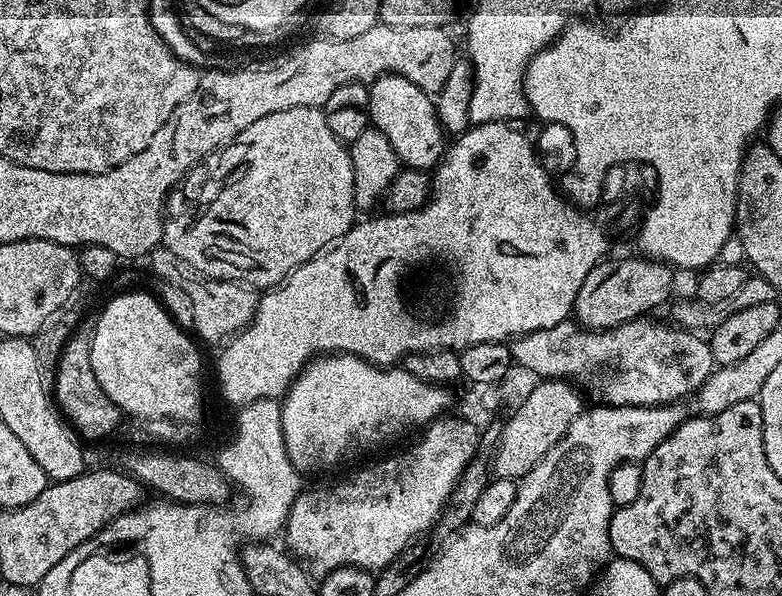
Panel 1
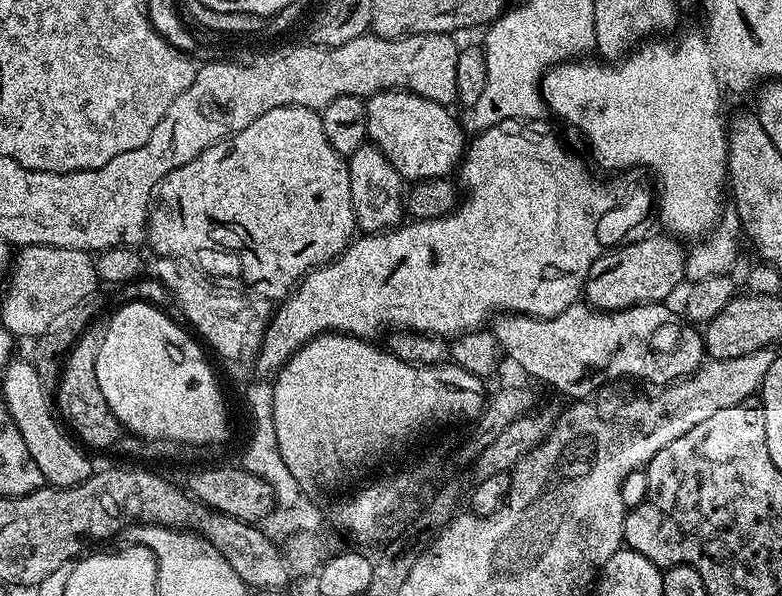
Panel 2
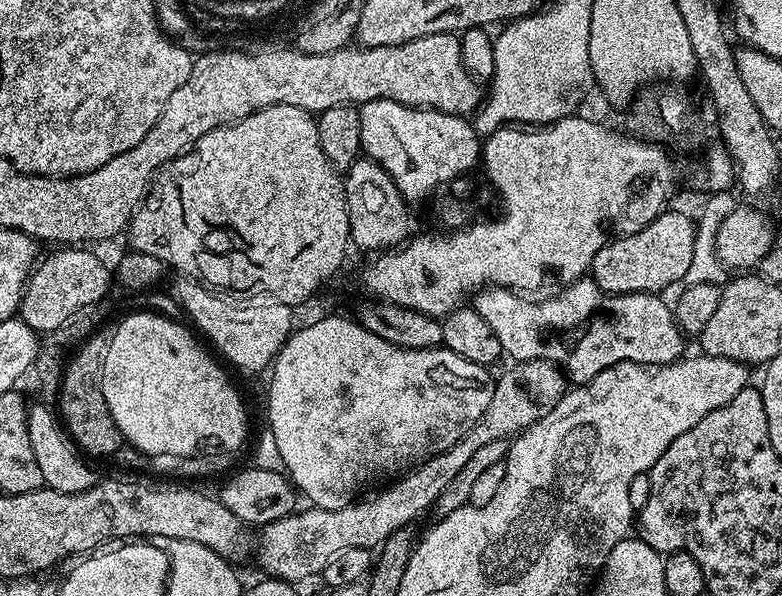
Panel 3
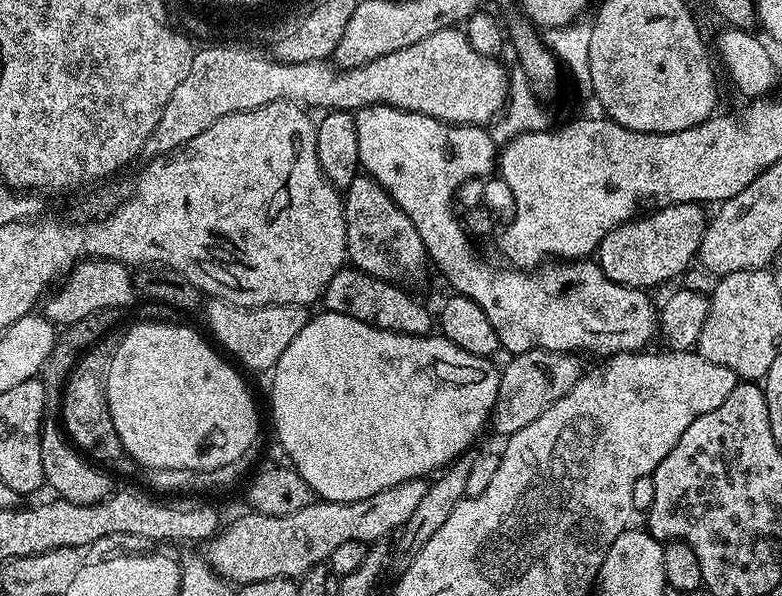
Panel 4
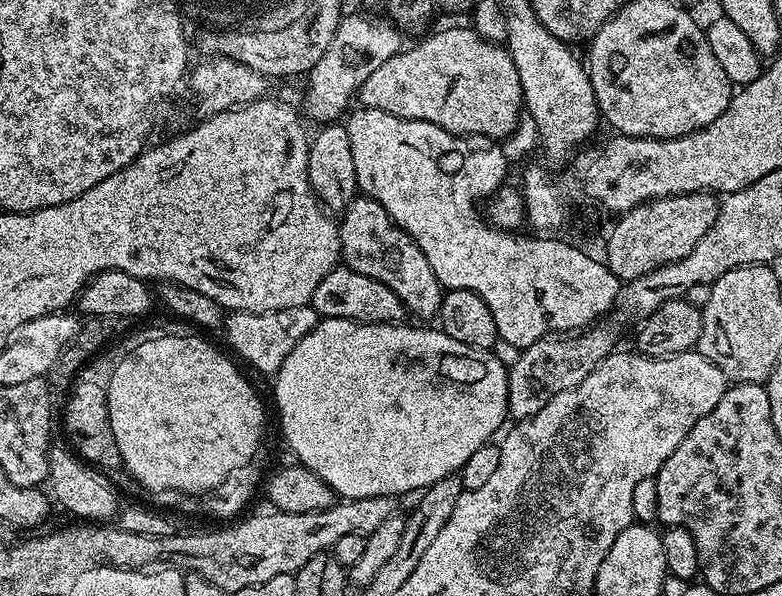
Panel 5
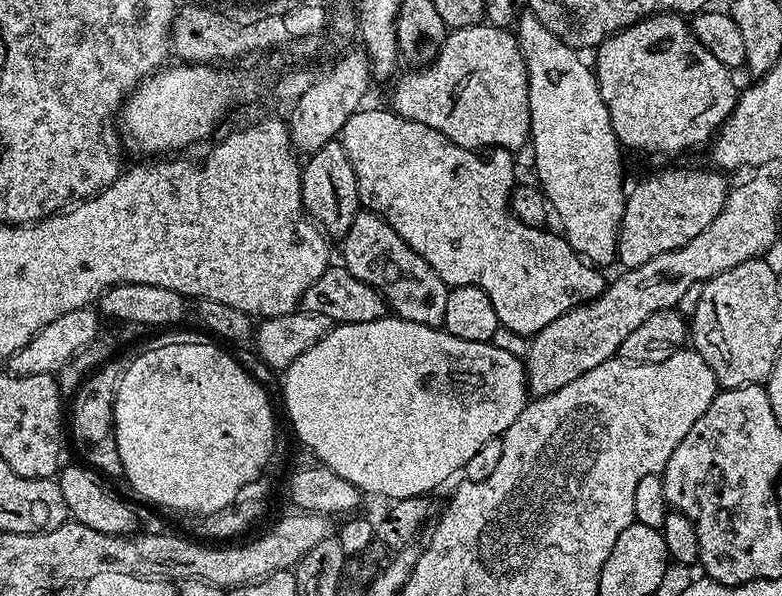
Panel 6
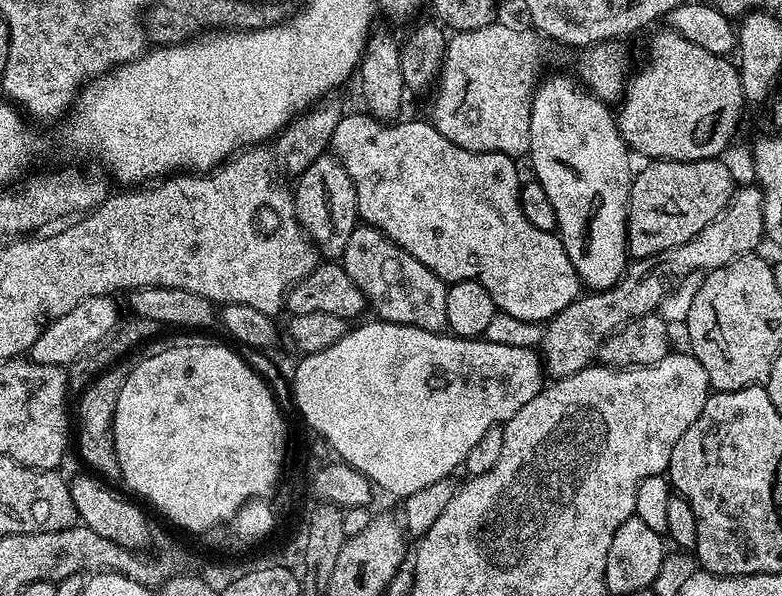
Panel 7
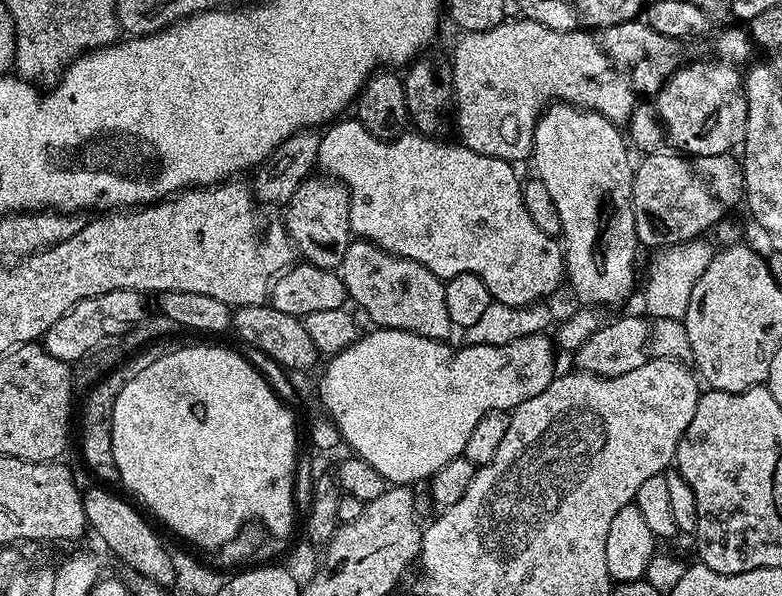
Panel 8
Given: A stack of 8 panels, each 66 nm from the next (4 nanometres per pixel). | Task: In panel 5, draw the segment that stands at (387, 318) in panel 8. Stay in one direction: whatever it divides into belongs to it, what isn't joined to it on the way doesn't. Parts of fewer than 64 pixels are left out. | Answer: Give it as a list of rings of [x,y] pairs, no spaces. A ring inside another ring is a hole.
[[[357,194],[339,217],[338,227],[340,254],[347,267],[382,282],[382,286],[390,286],[390,290],[394,290],[404,303],[405,313],[412,315],[413,312],[424,322],[431,321],[428,319],[439,313],[446,289],[440,285],[438,278],[434,278],[434,270],[430,270],[430,262],[426,262],[426,254],[418,250],[414,238],[399,228],[394,218],[390,218],[390,214],[374,202],[374,198]]]

